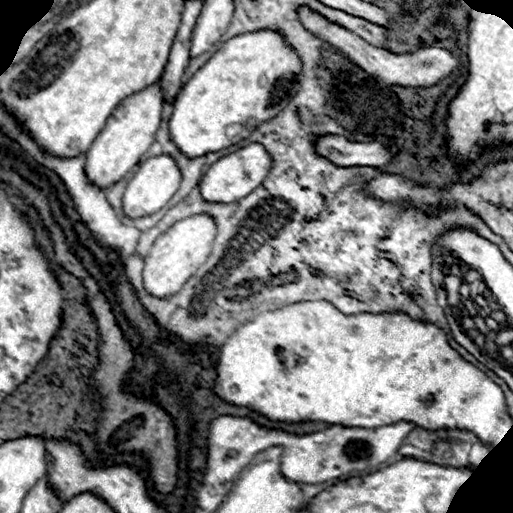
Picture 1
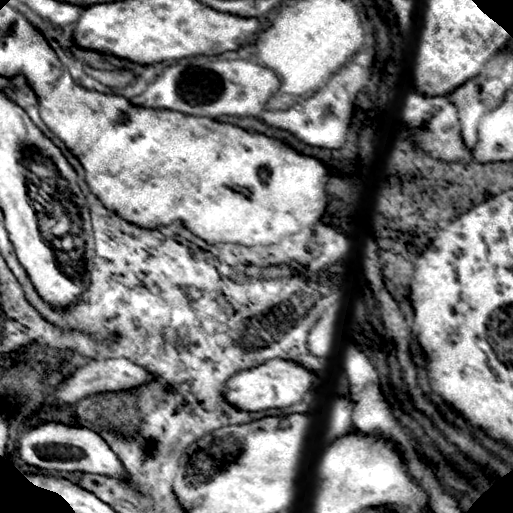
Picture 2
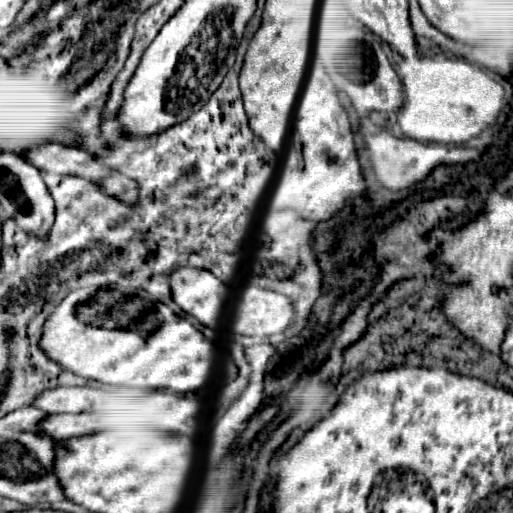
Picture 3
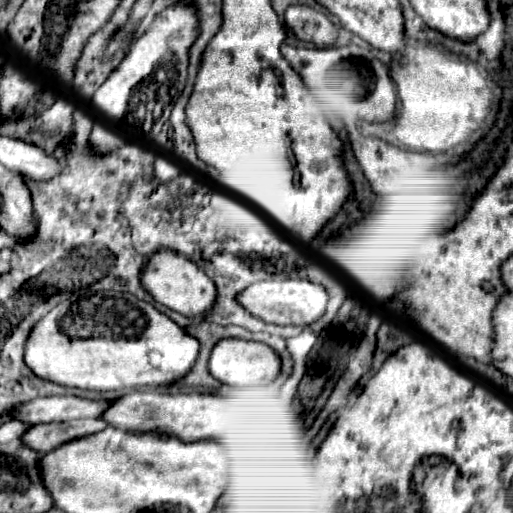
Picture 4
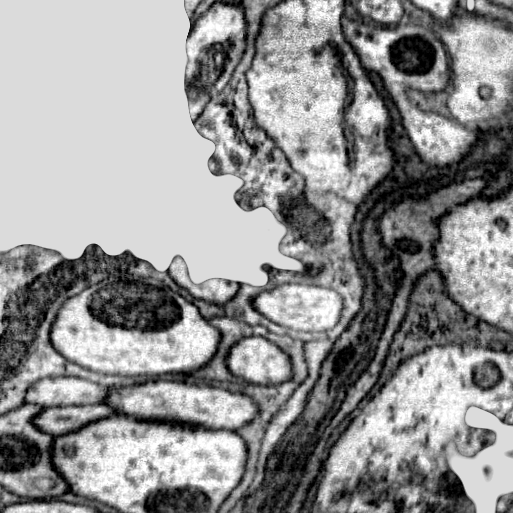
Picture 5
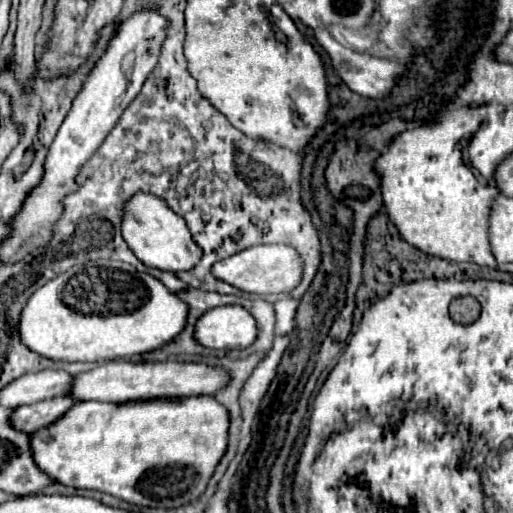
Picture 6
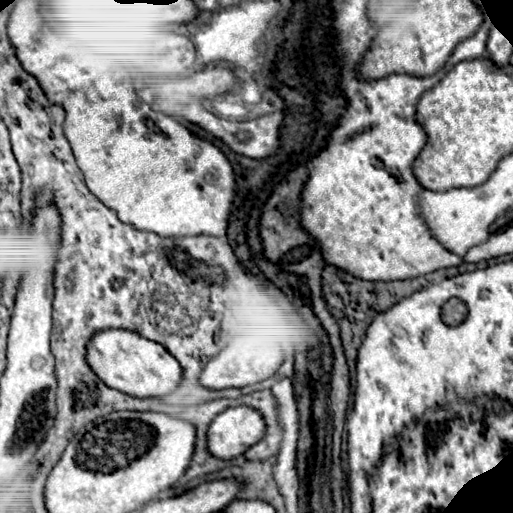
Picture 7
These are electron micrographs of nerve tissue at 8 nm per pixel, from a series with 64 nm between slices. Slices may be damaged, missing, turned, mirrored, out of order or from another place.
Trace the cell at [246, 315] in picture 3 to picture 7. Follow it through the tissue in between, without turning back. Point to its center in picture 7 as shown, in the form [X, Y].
[248, 360]

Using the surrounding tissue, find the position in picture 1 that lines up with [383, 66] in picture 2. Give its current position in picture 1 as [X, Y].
[195, 504]

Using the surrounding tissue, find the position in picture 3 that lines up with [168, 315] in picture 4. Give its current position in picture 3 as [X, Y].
[186, 319]

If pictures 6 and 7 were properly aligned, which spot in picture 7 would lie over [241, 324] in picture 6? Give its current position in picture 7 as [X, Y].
[256, 417]

